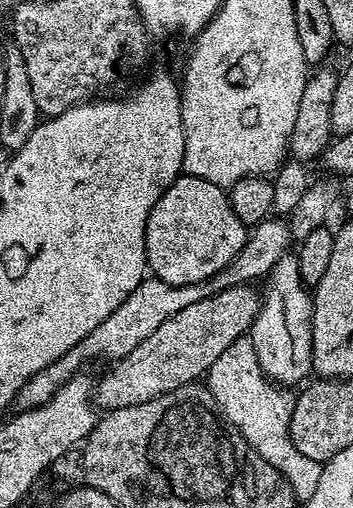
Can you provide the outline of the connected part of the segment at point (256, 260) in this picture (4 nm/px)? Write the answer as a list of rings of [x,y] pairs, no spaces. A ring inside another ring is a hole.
[[[321,180],[318,184],[317,181],[310,183],[303,194],[303,198],[299,198],[299,206],[295,206],[292,212],[288,213],[289,228],[281,221],[284,220],[281,218],[266,218],[252,225],[251,231],[245,237],[243,250],[239,250],[239,254],[232,262],[221,272],[216,272],[211,278],[187,286],[171,286],[167,282],[156,278],[142,280],[139,286],[135,286],[135,290],[131,290],[127,294],[127,298],[114,312],[107,318],[103,318],[103,322],[99,322],[99,326],[95,326],[69,352],[63,354],[55,362],[51,362],[43,370],[35,373],[17,393],[16,403],[18,405],[21,403],[20,407],[27,409],[47,402],[71,377],[78,375],[84,369],[81,367],[88,360],[119,361],[127,354],[131,354],[131,350],[135,350],[135,346],[139,346],[139,342],[143,342],[143,338],[148,338],[154,330],[159,330],[159,326],[163,322],[167,322],[167,318],[171,318],[171,314],[179,314],[179,310],[191,306],[191,302],[199,302],[203,298],[214,296],[223,290],[234,288],[240,284],[252,285],[254,282],[268,276],[275,266],[275,262],[281,256],[286,255],[286,252],[290,249],[288,248],[289,232],[294,236],[294,241],[300,242],[303,238],[307,238],[307,234],[326,223],[325,211],[328,210],[329,203],[337,196],[337,188],[332,184],[334,181],[329,180]]]

